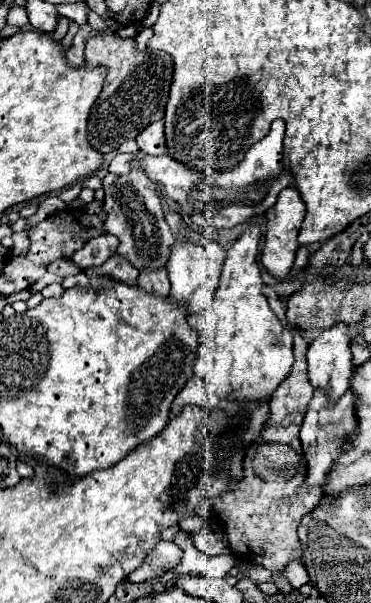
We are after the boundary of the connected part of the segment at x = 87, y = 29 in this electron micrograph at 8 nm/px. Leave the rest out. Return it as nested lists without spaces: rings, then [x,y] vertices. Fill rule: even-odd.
[[[86,23],[74,35],[74,41],[72,41],[72,45],[68,47],[68,53],[66,53],[68,67],[82,67],[84,65],[84,43],[86,43],[90,33],[92,33],[92,27]],[[72,61],[74,61],[74,65],[72,65]]]

